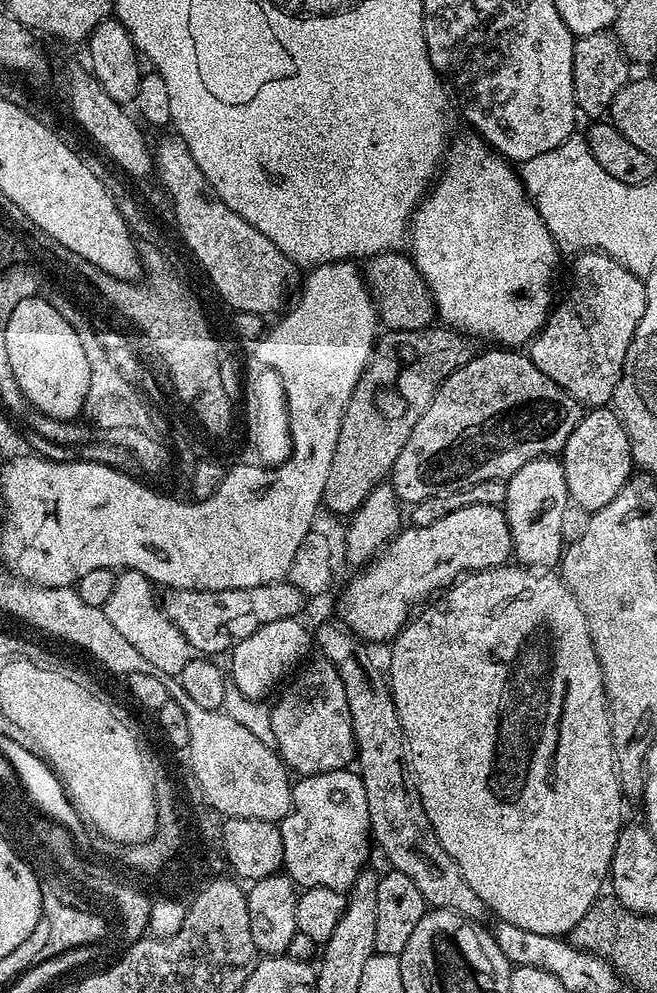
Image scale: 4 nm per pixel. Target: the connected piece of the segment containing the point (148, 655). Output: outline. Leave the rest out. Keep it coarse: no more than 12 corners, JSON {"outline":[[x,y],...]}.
{"outline":[[141,572],[117,575],[103,610],[164,678],[193,659]]}

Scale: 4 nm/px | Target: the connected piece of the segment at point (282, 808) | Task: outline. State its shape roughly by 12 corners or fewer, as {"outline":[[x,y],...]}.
{"outline":[[183,701],[192,776],[224,818],[279,822],[289,769],[223,710]]}

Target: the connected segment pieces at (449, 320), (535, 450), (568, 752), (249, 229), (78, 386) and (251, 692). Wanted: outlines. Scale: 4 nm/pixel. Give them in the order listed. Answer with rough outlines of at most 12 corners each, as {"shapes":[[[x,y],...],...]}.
{"shapes":[[[451,141],[410,255],[447,327],[524,346],[562,259],[519,171]],[[523,351],[473,355],[390,473],[411,506],[563,453],[582,405]],[[559,575],[391,641],[416,793],[493,917],[563,937],[626,797]],[[184,141],[155,145],[176,228],[232,310],[279,313],[301,269],[234,214]],[[33,294],[6,322],[22,394],[75,421],[90,390],[84,340]],[[296,618],[231,645],[230,680],[263,701],[314,640]]]}

